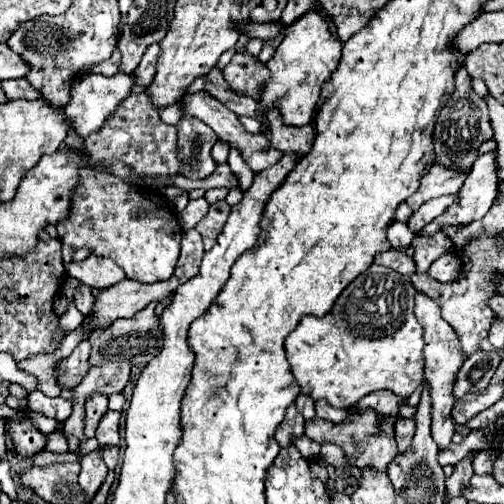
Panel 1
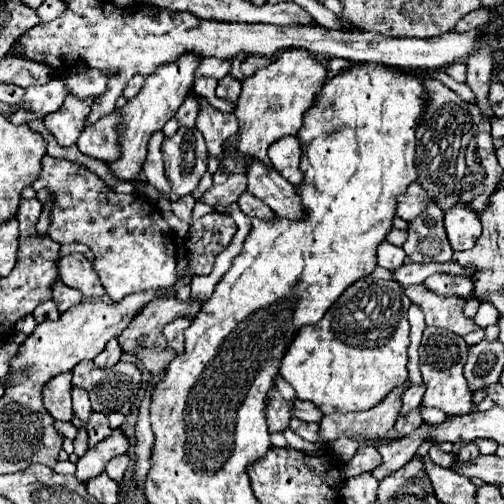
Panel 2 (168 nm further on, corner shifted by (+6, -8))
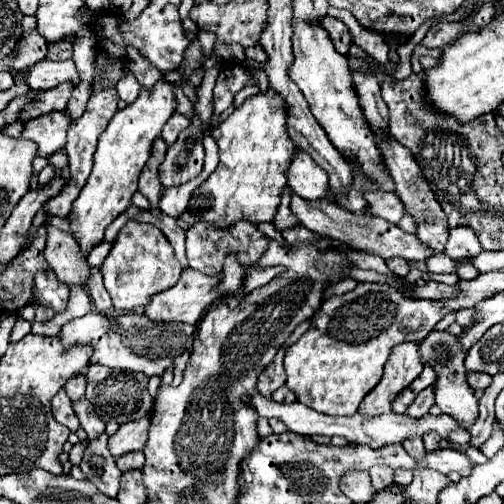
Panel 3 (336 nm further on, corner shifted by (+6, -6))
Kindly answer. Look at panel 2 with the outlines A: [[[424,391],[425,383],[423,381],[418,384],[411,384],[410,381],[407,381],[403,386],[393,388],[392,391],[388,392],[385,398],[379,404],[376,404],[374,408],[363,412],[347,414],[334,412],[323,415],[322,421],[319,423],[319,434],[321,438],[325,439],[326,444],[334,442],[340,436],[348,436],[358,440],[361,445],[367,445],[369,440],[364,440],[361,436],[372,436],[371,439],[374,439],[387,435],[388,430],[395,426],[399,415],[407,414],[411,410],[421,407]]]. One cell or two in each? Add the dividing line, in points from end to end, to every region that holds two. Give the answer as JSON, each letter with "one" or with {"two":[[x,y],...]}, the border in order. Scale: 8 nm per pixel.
{"A":{"two":[[411,385],[401,396],[399,414]]}}

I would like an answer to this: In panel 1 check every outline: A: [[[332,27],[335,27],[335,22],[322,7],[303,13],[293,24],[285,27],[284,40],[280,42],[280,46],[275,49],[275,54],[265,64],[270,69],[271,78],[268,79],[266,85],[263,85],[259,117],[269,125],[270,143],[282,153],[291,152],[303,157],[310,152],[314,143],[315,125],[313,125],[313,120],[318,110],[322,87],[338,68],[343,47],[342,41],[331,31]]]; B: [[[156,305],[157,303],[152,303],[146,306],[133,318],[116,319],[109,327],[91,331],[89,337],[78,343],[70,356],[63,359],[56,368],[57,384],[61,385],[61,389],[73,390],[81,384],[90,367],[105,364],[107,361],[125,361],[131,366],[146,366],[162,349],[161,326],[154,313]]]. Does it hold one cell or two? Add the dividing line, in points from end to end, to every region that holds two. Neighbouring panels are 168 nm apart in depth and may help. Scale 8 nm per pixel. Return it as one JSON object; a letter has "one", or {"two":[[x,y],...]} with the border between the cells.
{"A":{"two":[[266,121],[265,111],[270,106],[274,106],[285,123],[294,125],[312,123]]},"B":{"two":[[87,338],[90,344],[88,362],[91,366]]}}

